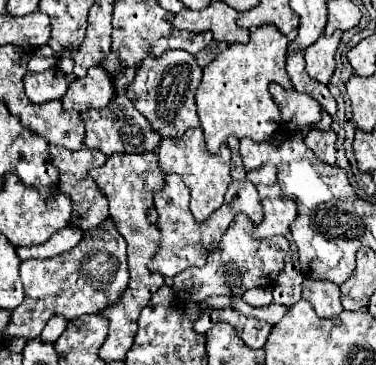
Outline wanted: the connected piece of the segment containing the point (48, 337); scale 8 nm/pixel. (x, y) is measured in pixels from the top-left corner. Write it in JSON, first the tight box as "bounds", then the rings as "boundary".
{"bounds":[42,315,68,341],"boundary":[[[60,315],[52,317],[52,319],[46,323],[44,331],[42,331],[42,339],[44,339],[44,341],[56,341],[56,339],[66,331],[66,325],[68,325],[68,321],[66,321],[64,317],[60,317]]]}

